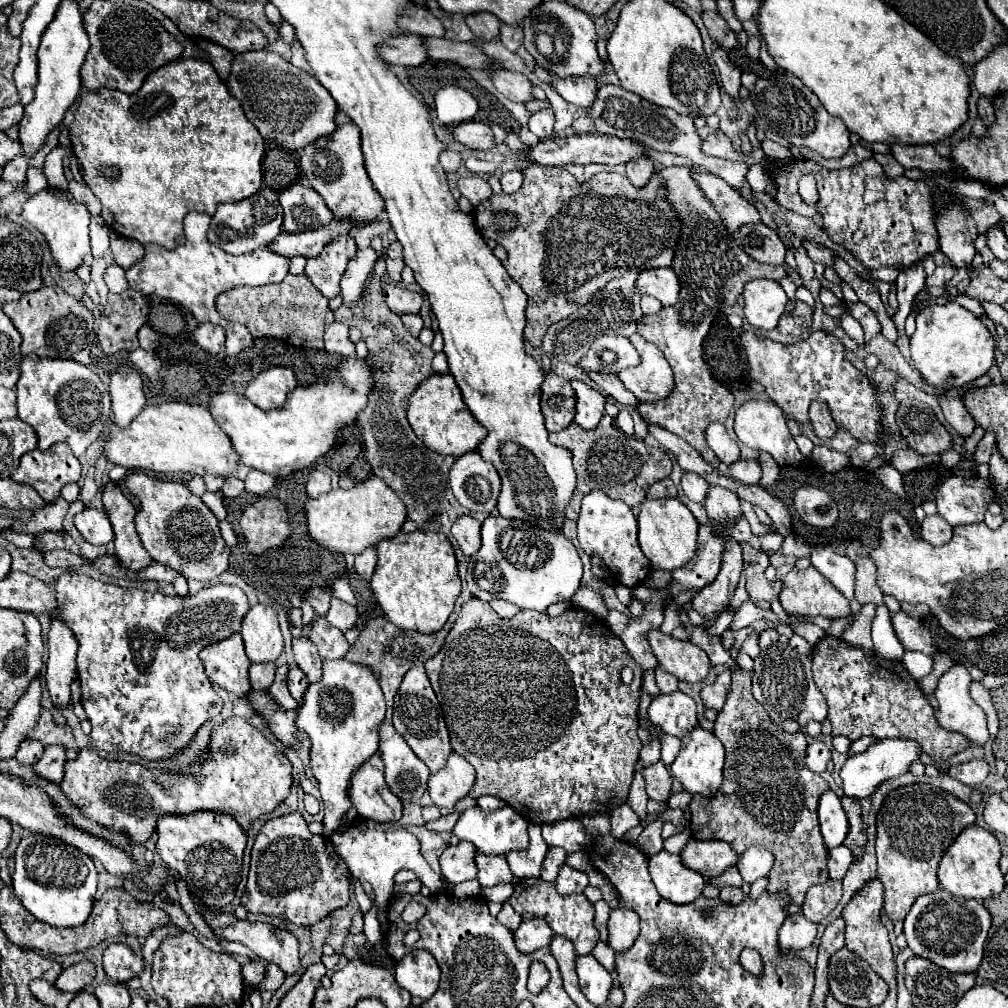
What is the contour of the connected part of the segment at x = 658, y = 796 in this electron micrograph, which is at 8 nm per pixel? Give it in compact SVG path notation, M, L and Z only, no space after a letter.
M658 762L654 766L644 768L642 772L646 778L646 792L648 792L650 800L666 802L670 798L670 790L672 790L672 776L670 776L668 768L662 762Z

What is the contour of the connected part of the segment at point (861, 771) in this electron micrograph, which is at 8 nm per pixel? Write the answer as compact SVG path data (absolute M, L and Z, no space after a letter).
M884 738L872 744L866 752L850 756L844 766L840 768L840 778L842 778L842 790L846 796L856 796L856 798L868 798L872 796L880 784L898 778L910 770L914 762L920 760L922 746L916 740L908 738Z

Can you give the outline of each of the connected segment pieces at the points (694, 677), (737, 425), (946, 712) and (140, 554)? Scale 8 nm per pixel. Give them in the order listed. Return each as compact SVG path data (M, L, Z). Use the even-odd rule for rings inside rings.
M650 630L646 640L658 658L658 666L684 682L702 682L710 670L708 656L692 642L676 640L662 630Z
M750 400L746 404L742 404L736 410L736 418L734 418L734 432L738 436L738 440L754 450L764 450L768 454L774 456L774 460L778 464L790 464L790 466L798 466L800 462L804 462L804 454L800 454L794 438L788 432L786 420L782 410L770 402L770 400Z
M956 664L952 666L952 670L948 670L940 682L938 682L938 688L936 688L936 702L938 702L938 710L936 710L936 720L938 724L942 724L944 730L950 730L950 732L958 732L962 734L964 738L970 740L970 746L984 746L986 740L990 738L988 734L988 728L986 728L986 714L984 710L970 698L970 692L968 692L968 686L970 686L972 678L970 678L970 672L966 670L966 666L962 664Z
M108 482L104 486L102 502L104 502L104 510L112 522L112 528L114 528L114 544L116 544L114 552L116 552L118 562L132 572L140 572L146 566L150 566L152 558L146 552L146 548L142 546L138 532L134 530L136 508L124 496L124 492L118 488L118 484Z

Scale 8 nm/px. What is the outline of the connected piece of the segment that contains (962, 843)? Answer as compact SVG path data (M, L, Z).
M972 824L960 832L960 836L954 840L954 844L946 850L944 858L940 860L938 882L956 896L986 900L990 896L1000 894L1000 890L1004 888L1004 876L998 868L998 860L1000 860L1000 844L996 836L986 828Z

